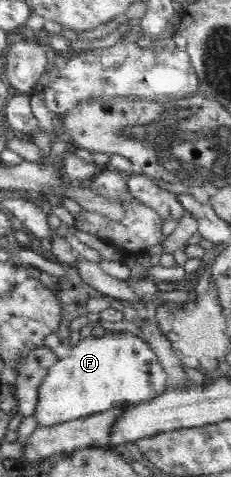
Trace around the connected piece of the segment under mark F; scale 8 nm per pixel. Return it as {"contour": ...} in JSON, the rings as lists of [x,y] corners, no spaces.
{"contour":[[[110,331],[110,333],[106,333],[106,335],[102,335],[102,337],[88,337],[83,338],[79,341],[78,344],[74,345],[71,348],[71,352],[65,355],[60,359],[60,361],[54,366],[50,367],[50,371],[48,371],[48,375],[44,377],[44,381],[42,385],[40,385],[40,391],[38,393],[39,403],[36,412],[34,413],[34,418],[36,418],[36,422],[38,425],[52,425],[55,423],[64,423],[66,421],[73,421],[74,419],[81,419],[93,414],[100,414],[104,411],[116,410],[116,409],[126,409],[126,408],[134,408],[139,404],[145,404],[146,402],[150,402],[152,399],[161,397],[160,395],[164,395],[168,392],[168,376],[164,371],[160,360],[157,358],[155,352],[151,349],[151,346],[142,339],[142,337],[138,337],[136,333],[132,333],[132,331],[118,331],[115,333],[114,331]]]}

